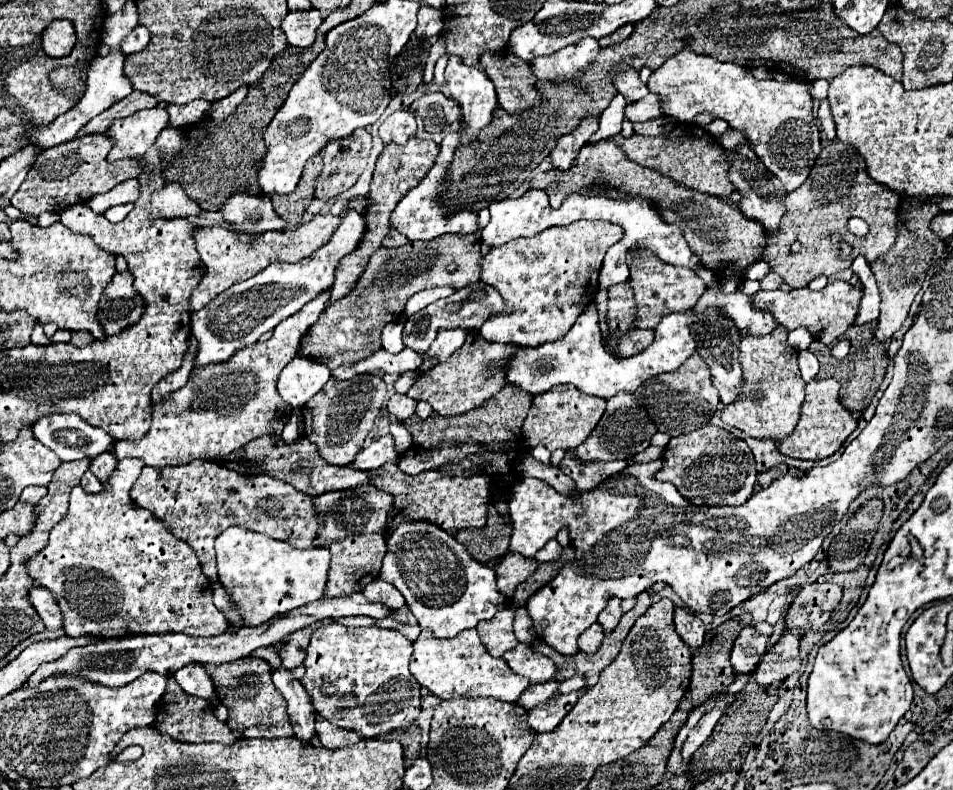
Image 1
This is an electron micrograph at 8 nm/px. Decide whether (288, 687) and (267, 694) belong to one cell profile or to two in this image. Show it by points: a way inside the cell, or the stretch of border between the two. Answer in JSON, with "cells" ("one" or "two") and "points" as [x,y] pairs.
{"cells":"two","points":[[273,670],[273,685],[276,686],[278,692],[282,695],[283,701],[286,701],[287,713],[293,726],[293,737]]}

